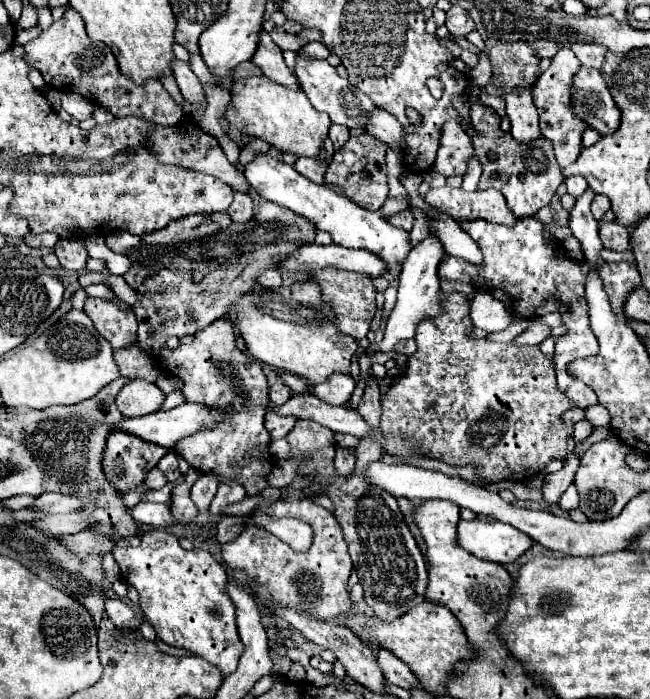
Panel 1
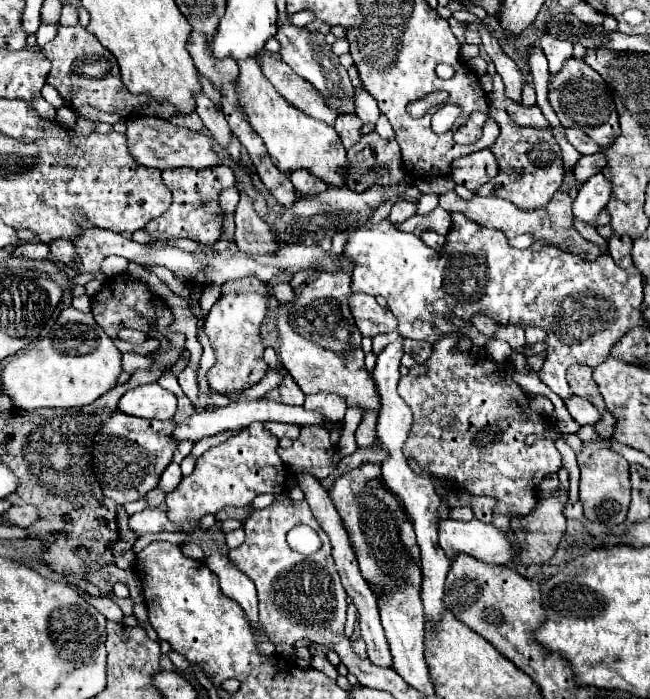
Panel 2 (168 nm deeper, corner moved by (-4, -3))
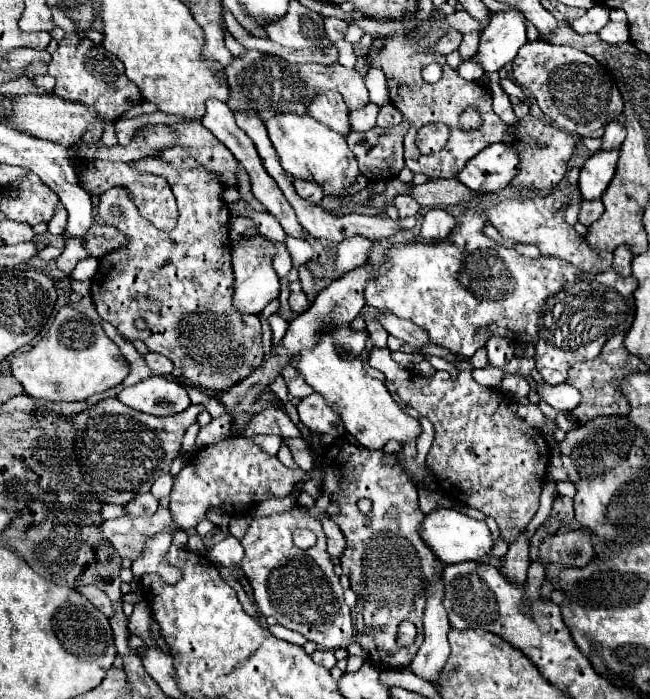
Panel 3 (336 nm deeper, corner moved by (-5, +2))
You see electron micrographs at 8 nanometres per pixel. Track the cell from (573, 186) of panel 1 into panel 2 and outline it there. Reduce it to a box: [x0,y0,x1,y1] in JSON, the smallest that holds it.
[574,147,608,187]

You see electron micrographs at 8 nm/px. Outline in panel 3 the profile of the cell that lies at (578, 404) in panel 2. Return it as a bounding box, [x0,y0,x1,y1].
[537,384,581,412]

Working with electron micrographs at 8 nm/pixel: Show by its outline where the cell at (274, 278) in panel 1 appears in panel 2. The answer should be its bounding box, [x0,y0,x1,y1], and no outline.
[272,283,296,303]

